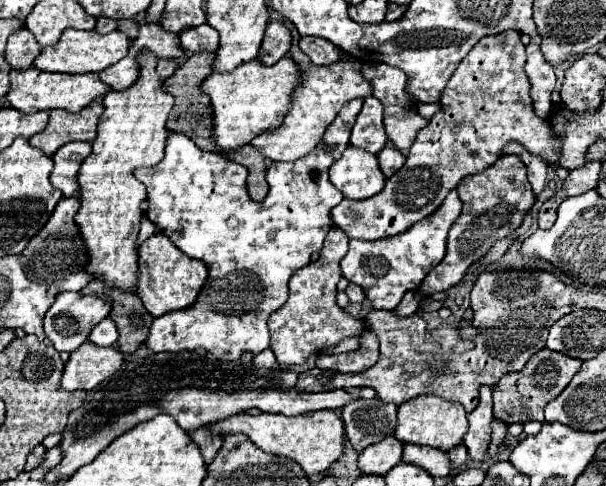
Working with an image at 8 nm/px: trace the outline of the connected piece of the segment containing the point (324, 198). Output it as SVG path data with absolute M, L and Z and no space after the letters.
M351 99L343 105L335 121L325 131L325 143L317 145L315 151L305 155L299 161L272 162L266 172L269 185L267 197L259 201L251 201L247 197L245 187L245 167L227 161L219 153L207 153L199 149L189 137L171 133L167 139L167 155L161 163L153 167L135 169L133 175L147 187L147 209L145 217L155 223L155 227L167 235L175 247L179 247L185 255L193 259L201 259L209 267L209 279L205 283L205 291L199 293L195 305L183 311L173 311L163 317L153 319L147 347L155 353L179 353L193 349L207 349L217 359L237 361L245 351L253 355L261 353L269 347L269 329L267 319L273 311L277 311L289 295L287 283L289 279L303 267L309 265L311 253L323 247L323 239L332 228L331 207L341 203L343 193L335 189L329 181L329 167L333 161L341 157L341 153L349 147L351 127L355 117L359 115L363 99Z

